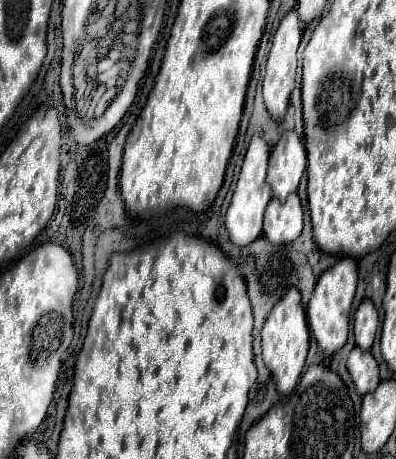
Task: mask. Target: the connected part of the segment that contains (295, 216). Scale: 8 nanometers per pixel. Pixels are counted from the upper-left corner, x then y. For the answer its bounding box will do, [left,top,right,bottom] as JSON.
[264,194,302,244]

